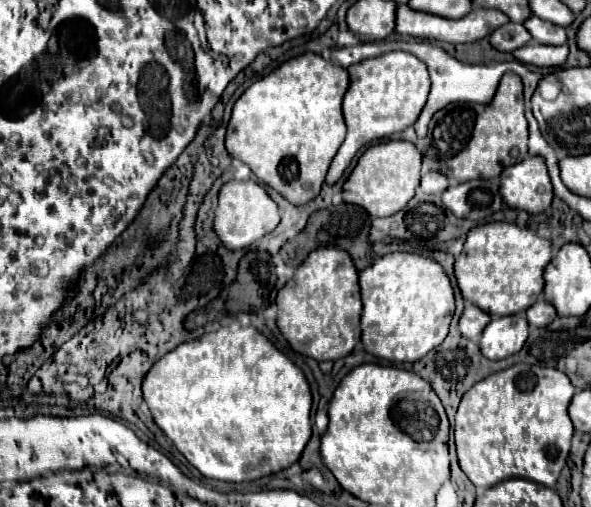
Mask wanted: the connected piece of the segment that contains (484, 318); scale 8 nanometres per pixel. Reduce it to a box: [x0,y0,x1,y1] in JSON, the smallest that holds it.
[459,301,491,341]

